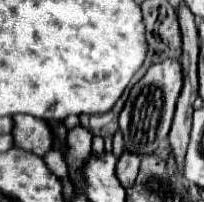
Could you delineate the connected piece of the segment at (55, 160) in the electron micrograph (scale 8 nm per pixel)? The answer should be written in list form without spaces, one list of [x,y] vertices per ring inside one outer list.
[[[50,150],[46,156],[42,156],[42,160],[44,160],[44,164],[48,166],[48,170],[50,170],[54,176],[58,176],[60,180],[68,176],[68,166],[66,166],[66,162],[62,162],[60,152],[56,154],[56,150]]]

